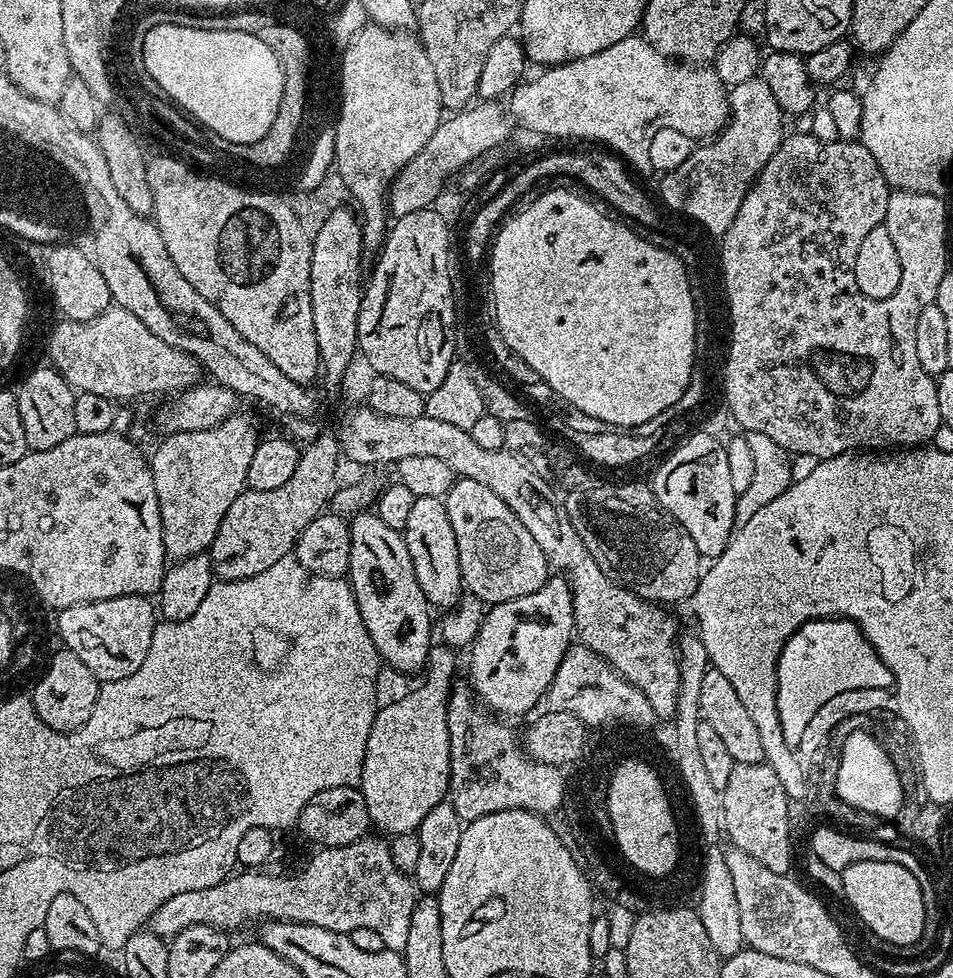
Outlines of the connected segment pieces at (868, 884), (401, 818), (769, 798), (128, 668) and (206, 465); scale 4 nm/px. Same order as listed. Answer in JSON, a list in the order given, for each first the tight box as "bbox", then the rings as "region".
[{"bbox":[838,862,926,946],"region":[[[854,862],[854,866],[839,873],[838,879],[840,879],[841,886],[844,887],[845,897],[843,896],[843,899],[848,907],[853,908],[858,914],[861,925],[869,932],[873,932],[878,938],[898,946],[910,946],[914,942],[918,942],[918,938],[922,938],[924,919],[926,918],[922,889],[918,880],[905,867],[891,862]]]},{"bbox":[359,642,457,836],"region":[[[443,642],[433,643],[432,648],[428,651],[427,662],[424,667],[423,684],[416,687],[414,690],[390,703],[385,707],[379,707],[374,718],[374,725],[371,726],[370,736],[366,742],[366,755],[363,759],[362,778],[359,782],[359,790],[366,799],[367,813],[370,814],[371,825],[377,831],[384,833],[388,836],[393,836],[398,833],[410,833],[417,831],[420,827],[423,818],[426,818],[426,814],[434,808],[434,806],[443,803],[447,797],[449,786],[449,766],[450,766],[450,754],[449,754],[449,720],[448,720],[448,699],[451,696],[451,689],[455,681],[454,674],[456,672],[456,656],[457,651],[448,644]]]},{"bbox":[722,764,792,873],"region":[[[736,764],[730,773],[730,782],[726,782],[722,790],[722,828],[732,839],[731,847],[750,854],[750,858],[758,858],[766,870],[791,873],[792,836],[788,833],[788,807],[790,801],[782,790],[782,782],[778,782],[778,774],[774,774],[768,764]]]},{"bbox":[55,596,158,682],"region":[[[123,596],[70,606],[55,613],[55,618],[59,643],[78,654],[97,680],[103,682],[130,678],[146,662],[146,650],[150,650],[150,638],[154,638],[158,623],[158,608],[147,596]]]},{"bbox":[150,414,262,561],"region":[[[237,414],[208,430],[174,432],[165,435],[163,439],[156,453],[151,453],[150,463],[154,490],[158,494],[158,506],[162,514],[164,555],[173,561],[185,560],[199,552],[209,551],[226,510],[233,505],[234,498],[248,488],[250,461],[254,458],[254,450],[262,436],[256,433],[256,424],[250,417]]]}]

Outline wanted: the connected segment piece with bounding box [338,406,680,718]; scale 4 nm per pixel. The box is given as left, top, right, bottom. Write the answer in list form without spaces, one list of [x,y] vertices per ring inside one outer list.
[[[367,406],[356,408],[341,418],[338,437],[343,455],[347,459],[349,456],[356,464],[395,466],[406,458],[438,458],[441,462],[446,462],[446,466],[450,466],[450,470],[457,477],[473,480],[482,486],[487,486],[489,490],[494,490],[494,494],[498,494],[498,498],[502,498],[502,502],[506,502],[506,506],[510,506],[510,510],[518,514],[518,522],[522,522],[522,526],[530,530],[534,542],[542,546],[542,554],[546,554],[549,565],[557,573],[563,574],[568,585],[572,587],[575,635],[579,643],[588,647],[594,654],[600,655],[622,679],[637,687],[650,702],[657,718],[675,717],[680,685],[680,658],[676,620],[668,613],[671,611],[635,596],[633,592],[618,586],[613,580],[606,578],[606,574],[602,574],[598,562],[594,562],[590,550],[586,550],[586,542],[578,538],[578,530],[574,530],[574,522],[570,522],[567,509],[556,501],[557,489],[539,477],[523,457],[505,450],[485,450],[482,446],[478,446],[478,442],[474,442],[469,429],[447,422],[438,422],[438,418],[426,415],[418,418],[386,418],[386,414],[378,414]]]

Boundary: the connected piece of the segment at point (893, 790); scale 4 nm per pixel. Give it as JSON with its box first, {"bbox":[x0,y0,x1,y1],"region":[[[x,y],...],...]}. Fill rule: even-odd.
{"bbox":[836,730,905,821],"region":[[[864,730],[852,731],[844,740],[840,742],[840,757],[837,766],[836,793],[842,803],[849,809],[857,808],[860,812],[865,812],[868,816],[881,816],[884,820],[895,821],[900,812],[904,810],[905,781],[900,780],[897,762],[886,757],[884,744],[876,742],[875,738]]]}

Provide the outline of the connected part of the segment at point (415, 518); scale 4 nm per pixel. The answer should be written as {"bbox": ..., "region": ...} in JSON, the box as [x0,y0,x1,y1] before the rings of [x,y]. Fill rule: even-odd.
{"bbox":[404,496,463,610],"region":[[[418,496],[409,513],[404,527],[404,541],[414,562],[414,574],[419,586],[431,607],[448,610],[459,603],[463,591],[461,564],[458,562],[458,546],[454,537],[454,528],[446,514],[445,504],[441,497],[426,498]]]}

